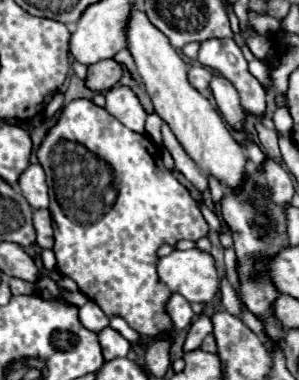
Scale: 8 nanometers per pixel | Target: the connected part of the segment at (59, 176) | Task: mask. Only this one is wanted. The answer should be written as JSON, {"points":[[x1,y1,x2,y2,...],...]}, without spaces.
{"points":[[72,100,62,108,56,124,46,132,36,156,48,182,56,270,66,278,72,278,80,292,96,302,108,318,124,318,142,336,170,334,172,320,168,318,166,304,172,292,168,286,162,286,158,278,156,252,162,244,176,244,182,238,196,242,208,234,208,224,188,190,162,164,160,146,146,134,128,130,92,100]]}

